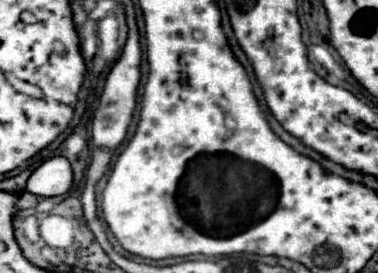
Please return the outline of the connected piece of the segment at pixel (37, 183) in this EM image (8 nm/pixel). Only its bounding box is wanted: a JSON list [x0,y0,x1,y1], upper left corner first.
[26,156,72,196]

